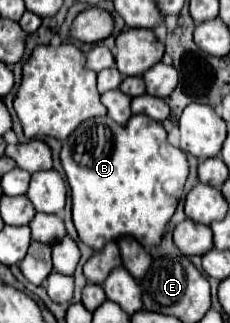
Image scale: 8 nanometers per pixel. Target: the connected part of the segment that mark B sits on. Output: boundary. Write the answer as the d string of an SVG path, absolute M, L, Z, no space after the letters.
M146 114L132 116L124 126L116 124L108 116L90 118L62 142L60 160L72 192L74 226L86 246L102 250L106 242L118 240L120 236L138 238L144 248L160 244L164 228L178 206L188 178L186 154L168 142L168 134L160 122L146 118Z

